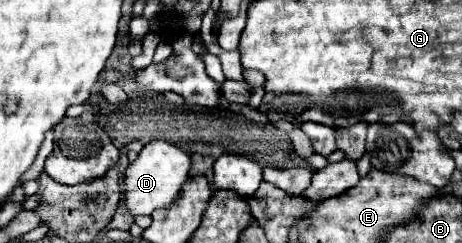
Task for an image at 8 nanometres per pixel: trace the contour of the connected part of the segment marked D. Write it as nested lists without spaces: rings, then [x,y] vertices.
[[[151,141],[143,147],[133,163],[125,169],[125,205],[131,215],[151,215],[159,207],[169,207],[179,195],[185,179],[189,177],[191,157],[177,145],[167,141]]]

